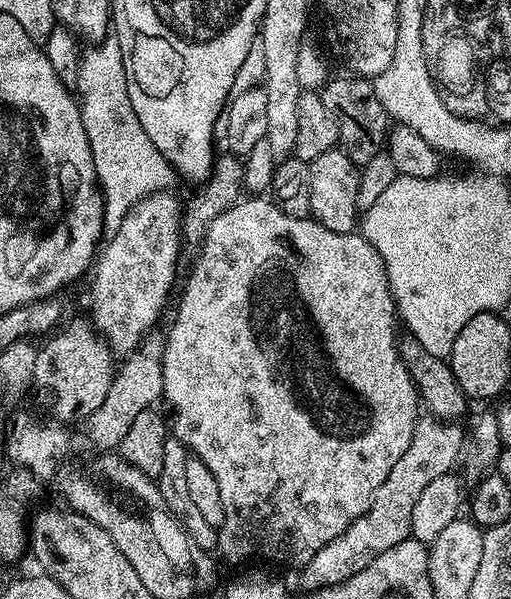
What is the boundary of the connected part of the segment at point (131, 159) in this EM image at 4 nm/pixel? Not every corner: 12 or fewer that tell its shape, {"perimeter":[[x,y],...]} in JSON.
{"perimeter":[[118,37],[77,62],[82,121],[103,195],[120,225],[176,172],[131,101]]}

